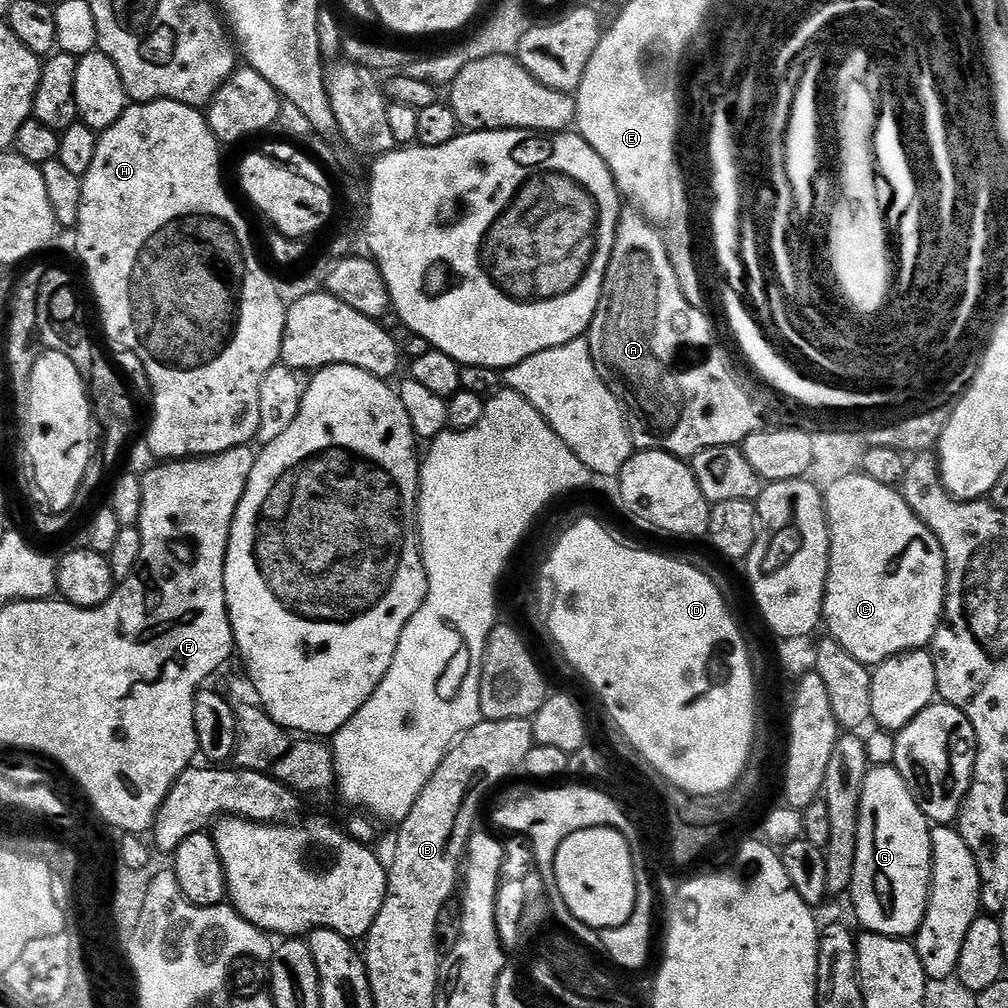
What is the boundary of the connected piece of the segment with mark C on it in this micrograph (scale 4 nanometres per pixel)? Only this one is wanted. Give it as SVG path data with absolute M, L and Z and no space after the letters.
M851 474L846 477L837 477L823 489L824 512L828 516L828 537L830 538L830 554L828 555L828 581L824 591L824 618L823 627L828 627L827 635L836 640L858 662L875 666L886 662L891 656L897 656L900 652L915 652L924 650L931 645L934 634L938 630L941 620L944 619L944 592L948 589L948 575L946 574L946 562L942 554L942 546L938 538L934 538L931 530L924 525L910 510L910 506L904 501L904 497L891 484L883 484L873 476L863 474Z

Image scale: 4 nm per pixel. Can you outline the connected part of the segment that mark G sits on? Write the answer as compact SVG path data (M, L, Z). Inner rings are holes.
M895 766L887 768L869 767L866 774L866 782L862 786L862 798L860 799L860 817L858 818L858 858L854 862L854 878L850 889L852 896L852 908L860 919L861 929L869 932L877 932L880 936L899 936L901 938L915 937L916 932L922 926L924 915L928 909L928 894L932 891L932 828L930 822L922 814L922 810L916 801L916 795L908 788L908 783L902 778L902 774Z

